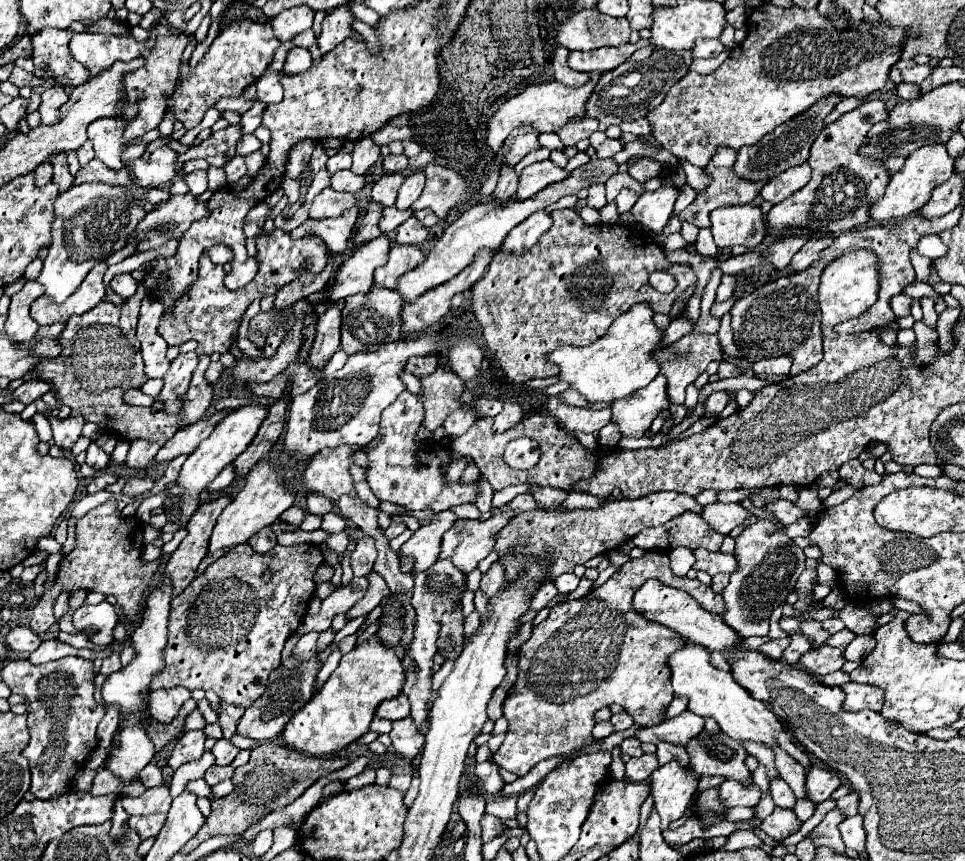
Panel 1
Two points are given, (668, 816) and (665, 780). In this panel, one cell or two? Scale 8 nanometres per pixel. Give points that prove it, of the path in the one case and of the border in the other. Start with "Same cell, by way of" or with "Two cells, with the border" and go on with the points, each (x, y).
Same cell, by way of (669, 798)

